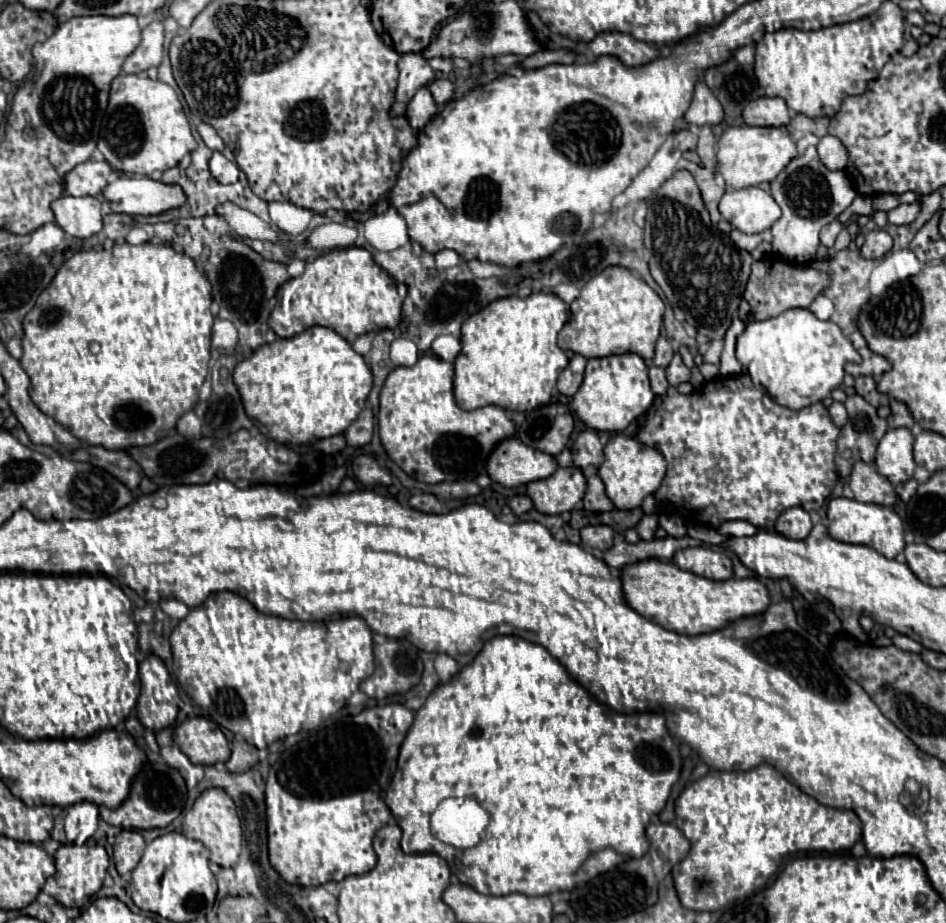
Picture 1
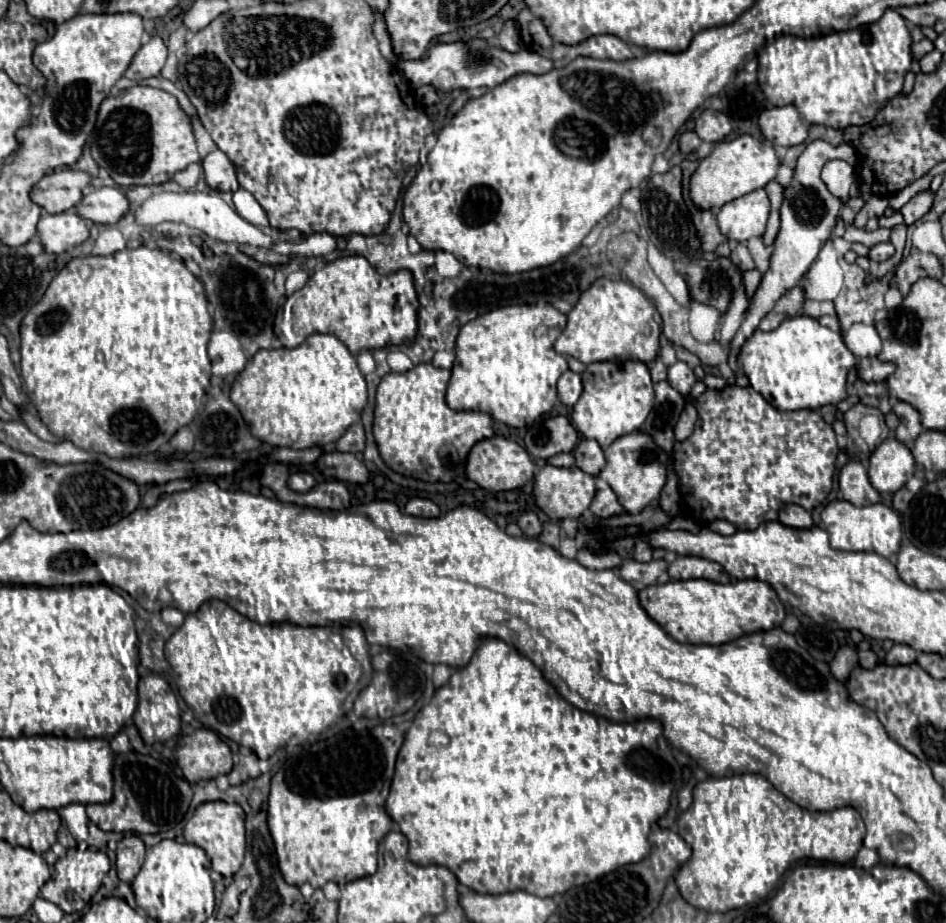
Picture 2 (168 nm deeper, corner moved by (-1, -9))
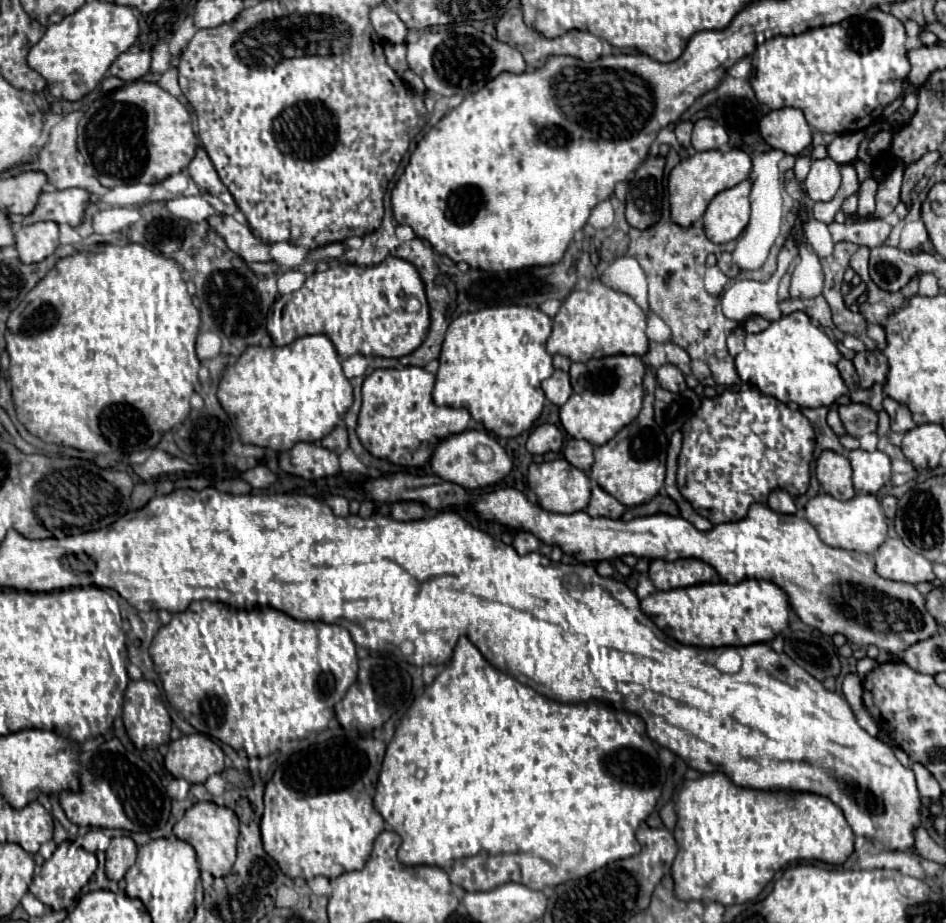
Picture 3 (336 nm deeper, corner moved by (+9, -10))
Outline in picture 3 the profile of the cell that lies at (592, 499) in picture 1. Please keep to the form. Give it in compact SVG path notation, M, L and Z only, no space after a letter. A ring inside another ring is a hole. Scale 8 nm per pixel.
M593 486L591 502L587 506L587 514L591 516L605 516L605 518L621 518L625 512L625 504L617 502L609 492L601 490L601 486Z

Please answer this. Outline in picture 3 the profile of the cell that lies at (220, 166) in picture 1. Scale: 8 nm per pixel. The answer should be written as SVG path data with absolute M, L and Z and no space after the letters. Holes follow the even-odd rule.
M197 148L197 156L191 160L189 168L187 168L189 176L195 180L195 184L209 194L221 194L225 190L223 182L219 180L219 174L211 162L211 158L207 156L207 152L203 148Z

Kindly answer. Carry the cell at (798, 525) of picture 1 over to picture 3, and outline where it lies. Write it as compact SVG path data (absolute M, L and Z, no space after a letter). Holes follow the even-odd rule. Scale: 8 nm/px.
M773 490L773 494L769 494L767 506L773 508L775 512L783 512L783 514L795 514L795 510L797 510L795 502L787 490Z

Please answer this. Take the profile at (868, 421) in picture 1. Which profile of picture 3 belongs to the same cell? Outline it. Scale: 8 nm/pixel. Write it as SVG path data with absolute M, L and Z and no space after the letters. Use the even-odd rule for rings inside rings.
M865 404L839 406L839 418L851 436L863 436L877 430L877 414Z

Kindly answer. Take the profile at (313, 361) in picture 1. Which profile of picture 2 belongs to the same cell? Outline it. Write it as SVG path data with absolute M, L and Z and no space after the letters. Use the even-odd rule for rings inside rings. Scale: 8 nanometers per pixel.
M315 333L295 349L257 351L237 375L231 401L243 413L251 433L273 447L327 447L359 419L367 405L367 383L355 357L335 335Z

